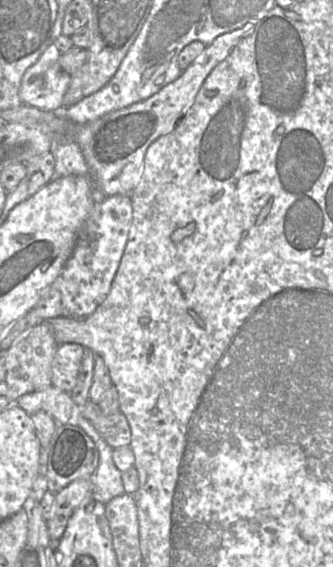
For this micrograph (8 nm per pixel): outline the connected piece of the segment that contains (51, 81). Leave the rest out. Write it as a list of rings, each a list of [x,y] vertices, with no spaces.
[[[49,46],[24,73],[19,97],[24,105],[44,111],[63,107],[63,98],[70,83],[70,75],[59,63],[61,52]]]

